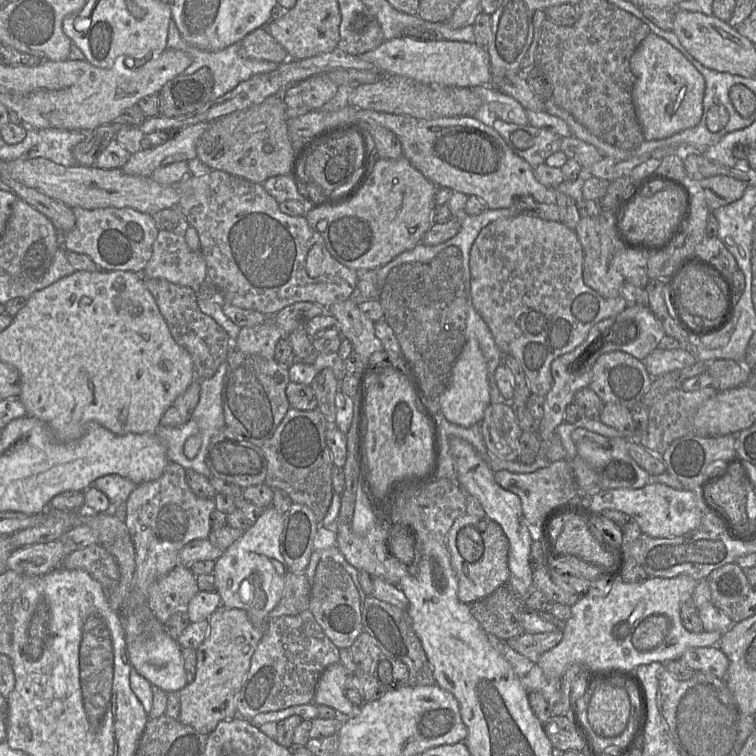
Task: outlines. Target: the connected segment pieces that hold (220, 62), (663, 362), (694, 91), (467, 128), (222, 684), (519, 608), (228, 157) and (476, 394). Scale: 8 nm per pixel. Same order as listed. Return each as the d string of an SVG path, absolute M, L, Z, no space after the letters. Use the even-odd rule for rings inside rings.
M171 20L168 30L167 48L181 50L188 53L192 59L191 64L184 70L183 74L191 75L202 67L210 69L214 83L212 100L220 98L233 90L239 83L249 79L255 74L269 73L275 71L279 64L270 61L256 60L241 55L240 42L234 43L219 51L205 51L188 44L179 32L177 25Z
M657 347L643 363L652 377L658 377L674 370L694 365L698 359L686 348Z
M649 32L629 64L633 75L632 102L645 140L668 138L700 122L705 80L679 50Z
M358 109L356 119L369 131L371 126L382 126L396 134L401 142L403 156L428 180L438 187L448 187L454 192L475 195L490 209L510 208L515 199L531 196L540 203L556 203L554 191L541 184L534 176L534 169L506 144L502 136L490 125L490 118L474 116L440 117L422 119L410 115Z
M220 606L209 616L207 635L196 649L195 678L179 691L181 723L209 735L220 721L236 718L236 699L265 630L255 627L245 610Z
M507 583L469 606L482 628L502 641L524 633L524 598L518 596Z
M272 95L262 103L217 119L200 136L197 158L212 170L221 170L262 184L266 179L289 174L296 155L289 135L287 105L282 96Z
M468 339L453 365L448 385L440 399L442 415L450 423L470 427L480 423L490 404L487 364L476 339Z

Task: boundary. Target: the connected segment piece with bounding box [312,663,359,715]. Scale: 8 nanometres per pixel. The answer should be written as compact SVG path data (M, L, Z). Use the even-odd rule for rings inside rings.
M341 663L327 667L317 682L312 703L329 706L344 715L355 715L359 708L356 708L344 694L344 684L348 676Z

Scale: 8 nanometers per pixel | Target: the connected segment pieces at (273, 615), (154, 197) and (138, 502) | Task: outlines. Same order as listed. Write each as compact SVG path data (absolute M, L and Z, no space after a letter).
M288 572L283 595L277 606L268 614L268 622L285 615L298 615L309 608L310 583L305 575Z
M46 158L16 159L7 161L7 165L12 178L71 208L132 208L152 216L158 211L177 206L180 199L177 185L161 185L151 176L130 175L121 168L101 169L83 165L65 167Z
M169 463L162 476L143 483L129 494L125 523L135 546L136 569L132 590L126 599L126 616L122 619L125 642L144 640L166 630L148 605L148 589L157 579L179 565L179 552L193 540L208 539L211 513L216 509L213 499L196 496L186 482L185 469Z

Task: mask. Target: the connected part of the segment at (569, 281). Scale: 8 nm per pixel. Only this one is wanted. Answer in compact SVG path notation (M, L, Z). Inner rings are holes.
M526 214L503 217L489 223L480 231L471 247L469 262L471 272L472 304L489 327L496 344L502 351L503 355L512 355L518 360L525 372L530 391L533 394L546 396L546 394L551 390L553 385L551 363L554 359L573 351L582 344L595 324L604 319L618 315L627 307L626 300L623 296L620 295L615 298L604 298L584 283L583 259L584 251L574 230L571 230L561 221L544 220L539 217Z

